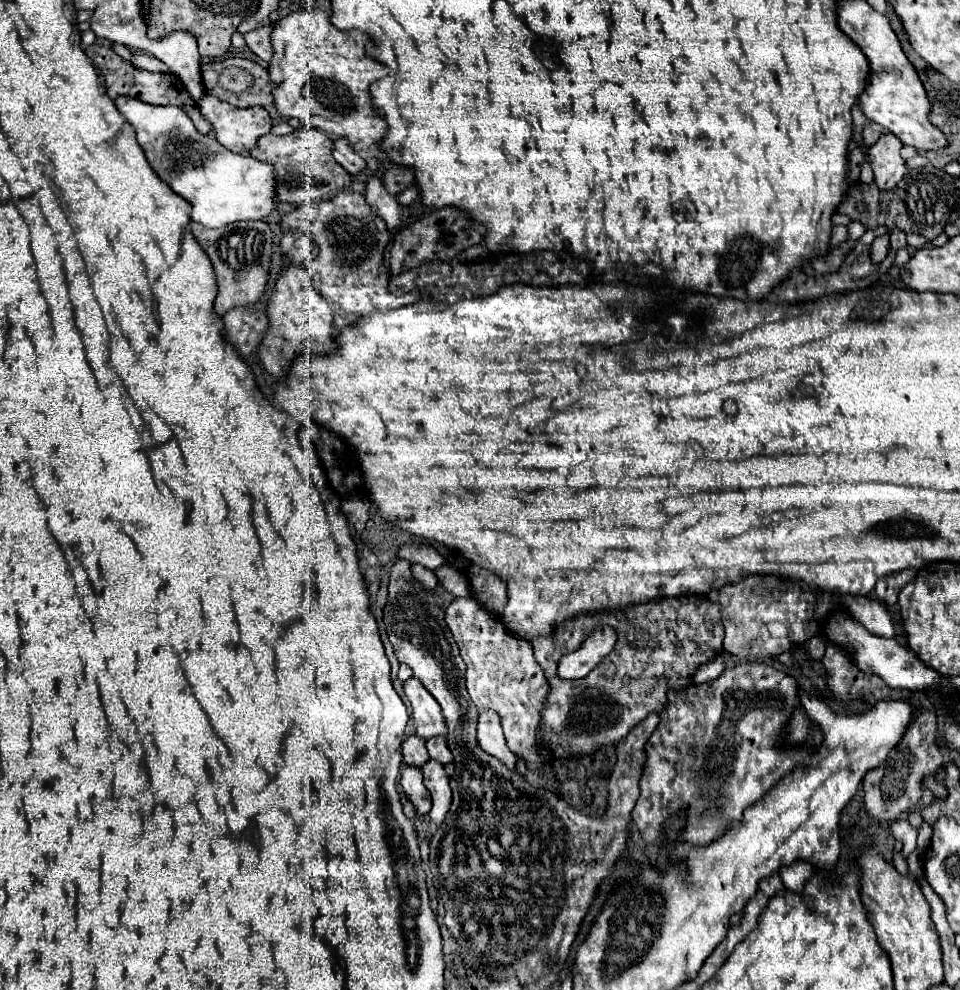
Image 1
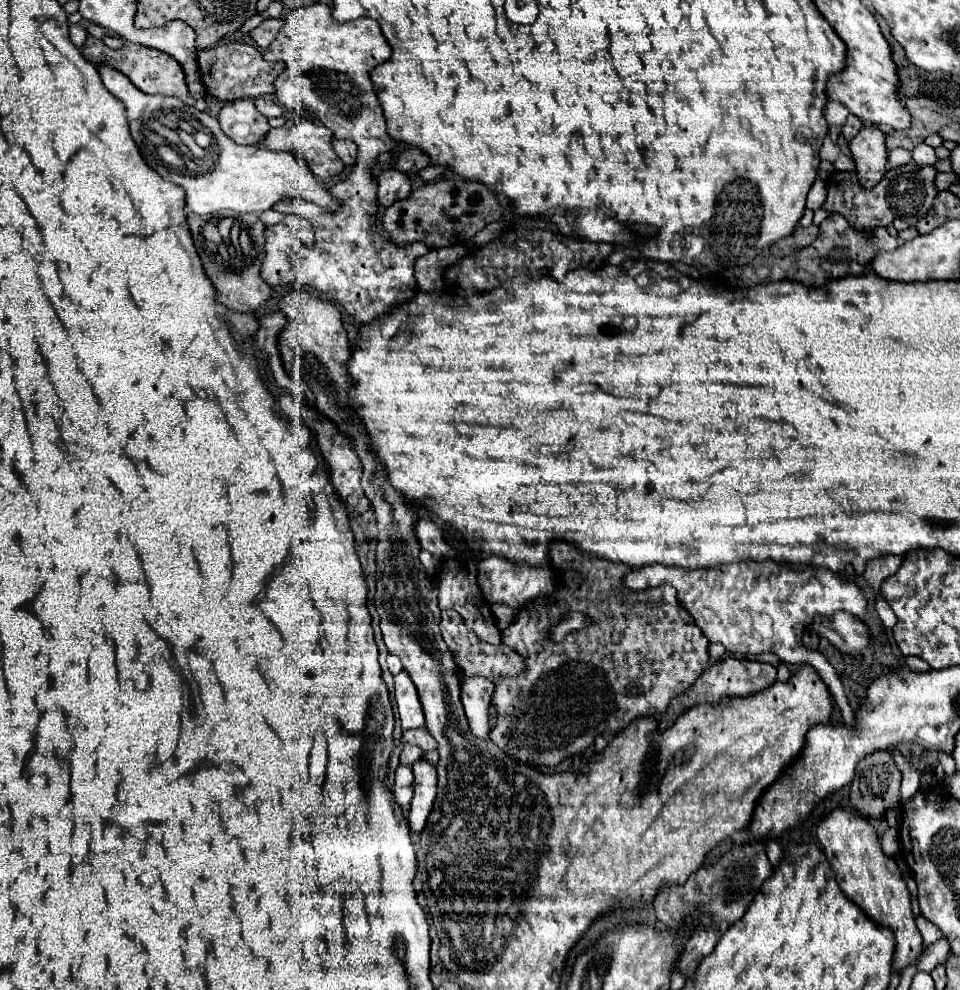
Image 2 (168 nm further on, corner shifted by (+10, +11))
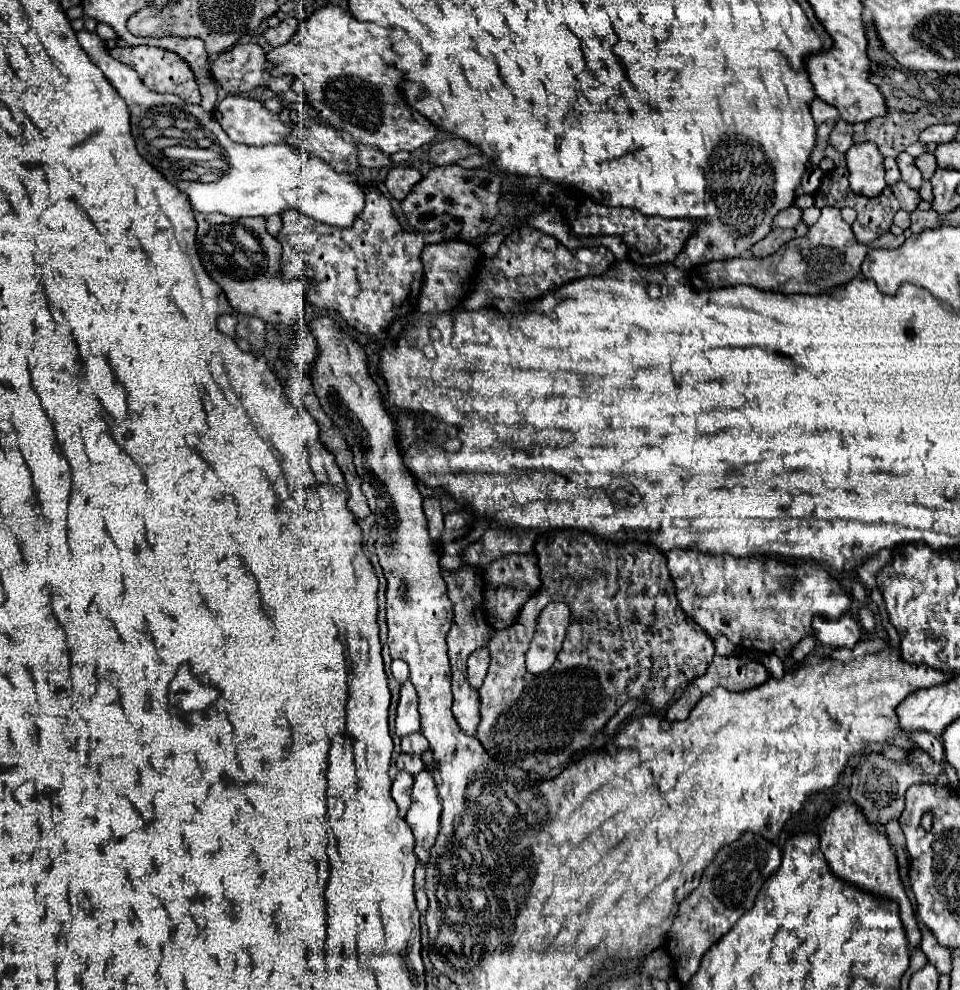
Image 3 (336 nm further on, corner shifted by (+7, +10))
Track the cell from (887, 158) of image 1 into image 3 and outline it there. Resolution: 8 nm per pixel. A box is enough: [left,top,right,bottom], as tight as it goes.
[847,142,885,196]

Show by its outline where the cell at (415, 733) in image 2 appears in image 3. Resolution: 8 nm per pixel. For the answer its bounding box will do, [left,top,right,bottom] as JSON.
[401,732,429,756]

